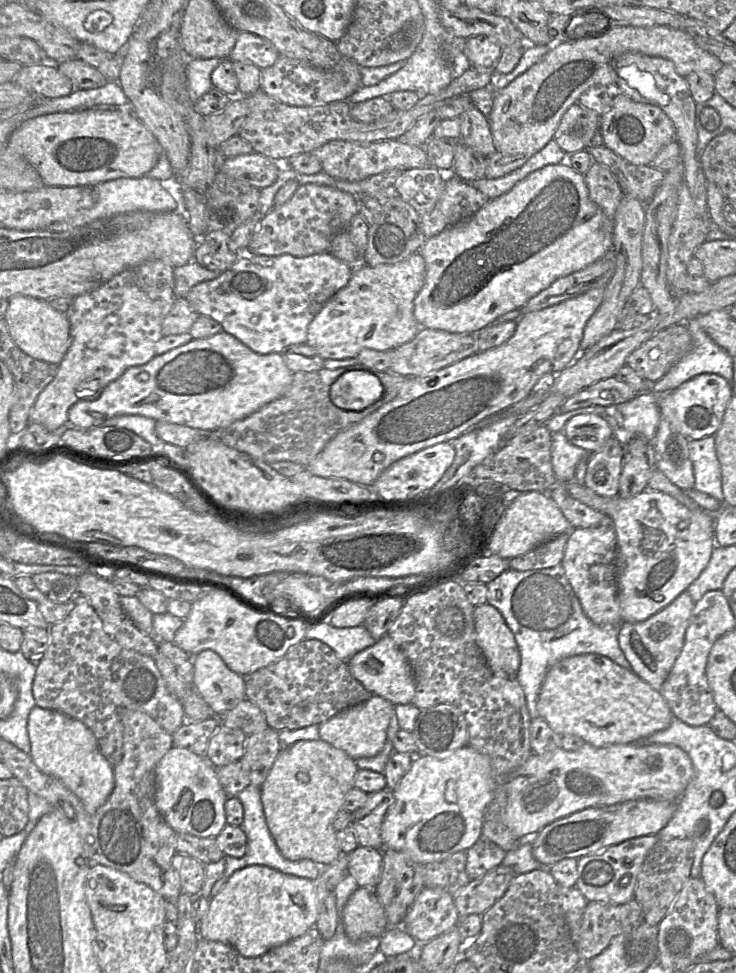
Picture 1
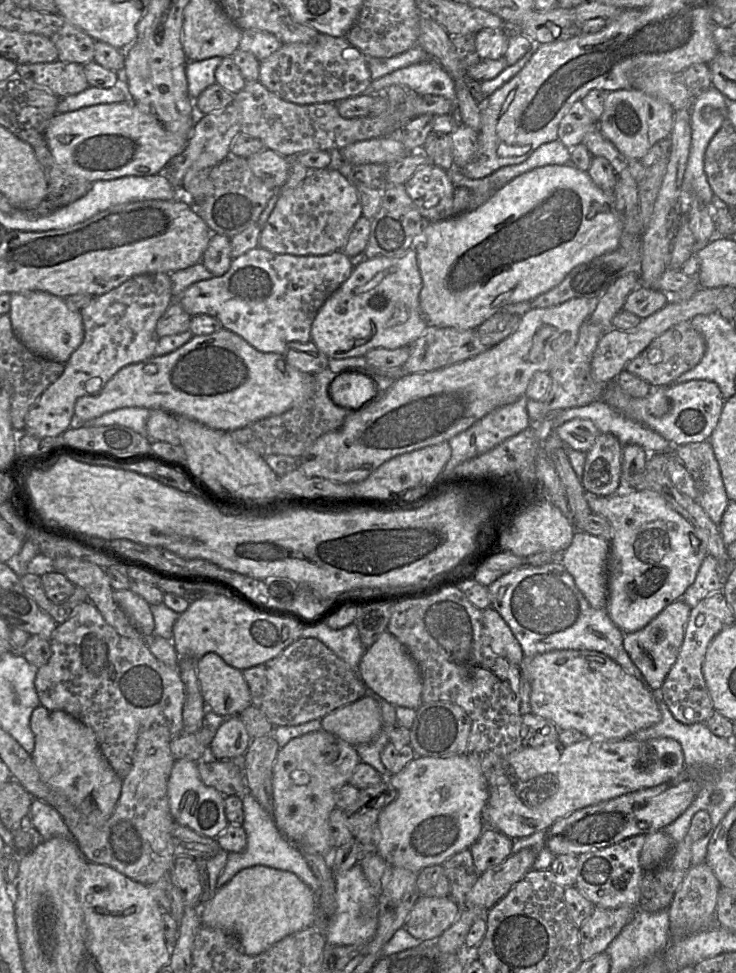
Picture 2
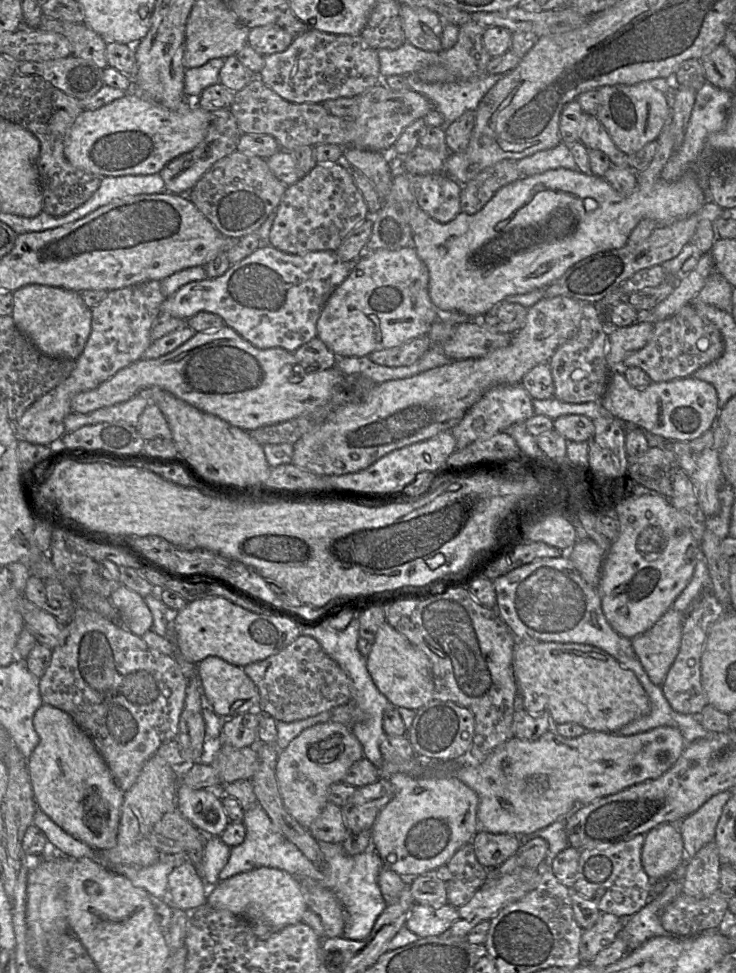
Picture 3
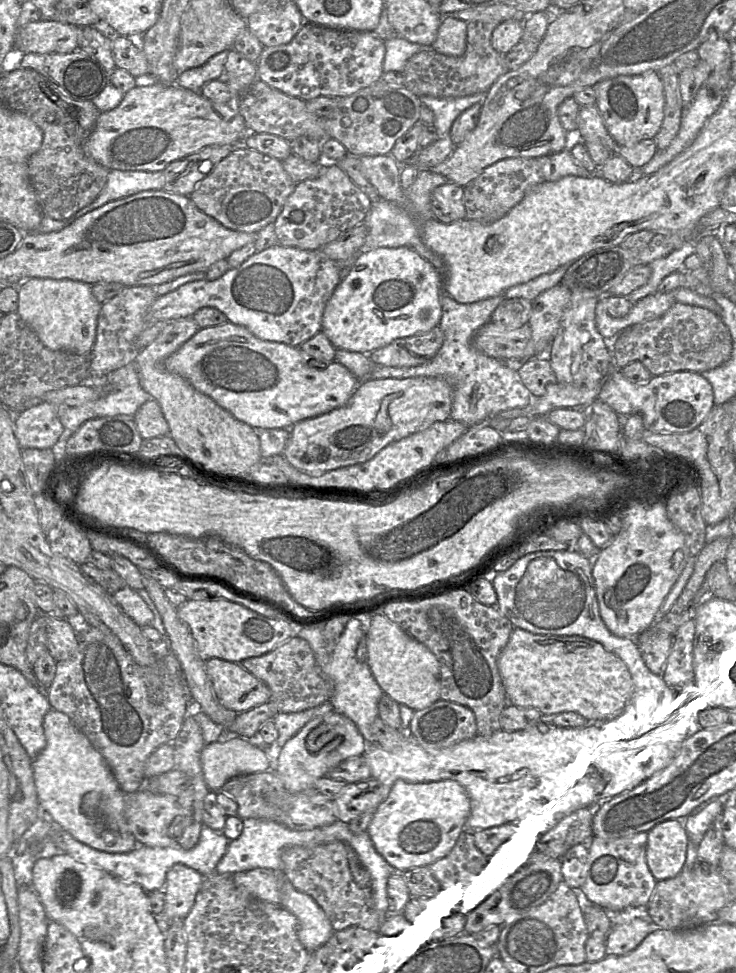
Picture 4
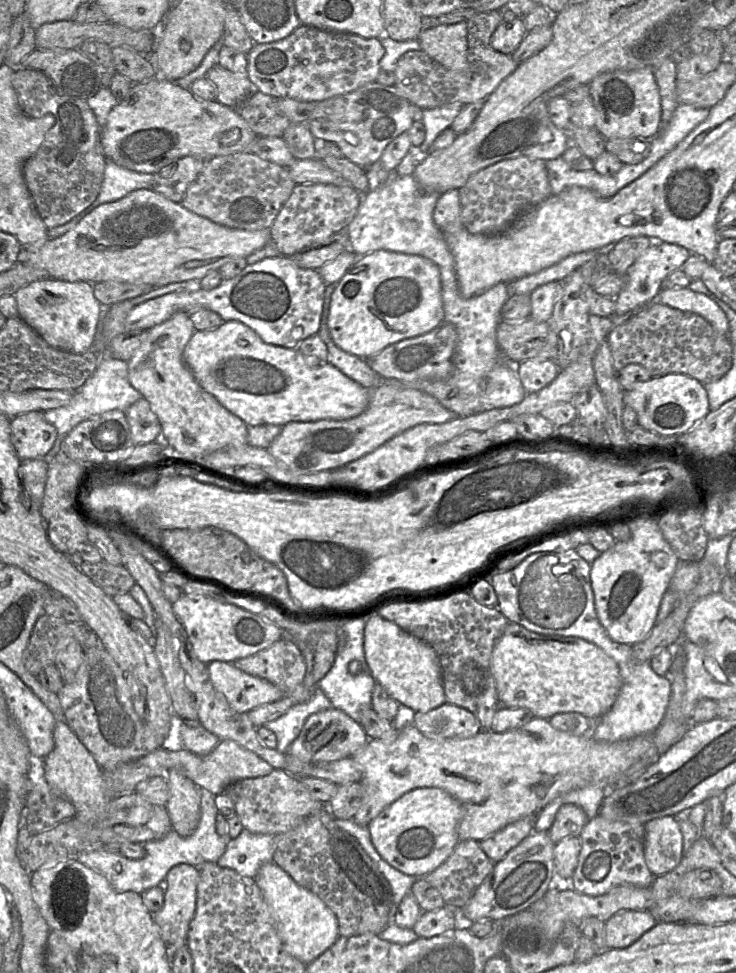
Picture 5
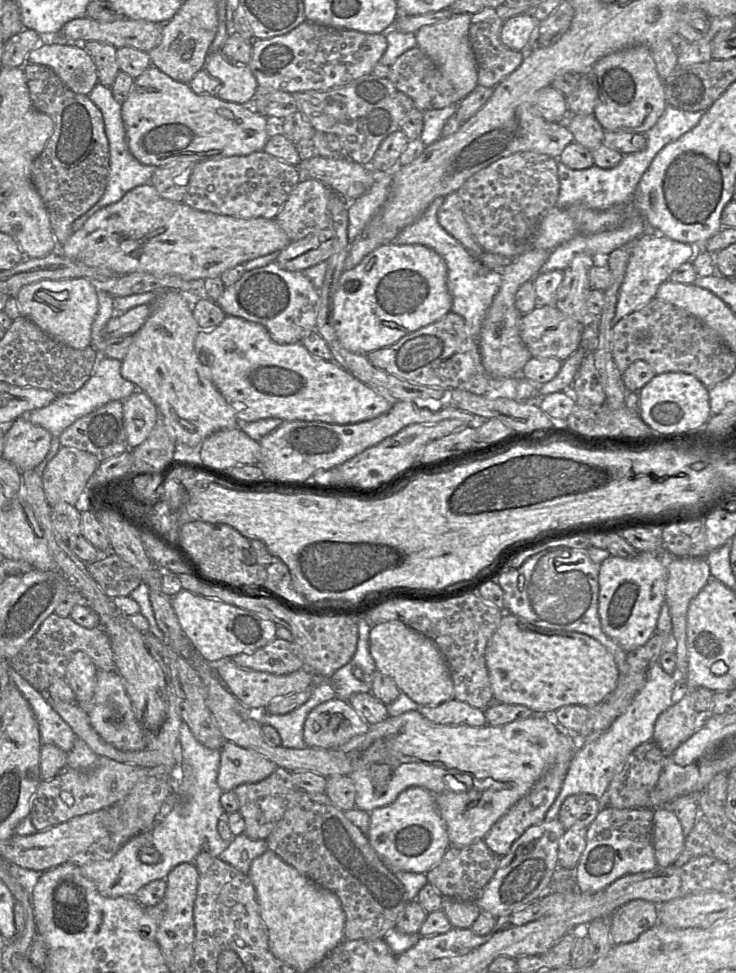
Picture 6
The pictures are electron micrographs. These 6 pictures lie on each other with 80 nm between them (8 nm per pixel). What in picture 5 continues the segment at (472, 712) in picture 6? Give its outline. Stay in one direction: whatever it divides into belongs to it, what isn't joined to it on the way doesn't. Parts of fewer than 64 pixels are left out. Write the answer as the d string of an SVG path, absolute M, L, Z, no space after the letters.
M445 702L428 712L416 712L413 725L427 738L469 738L478 734L481 724L468 709Z

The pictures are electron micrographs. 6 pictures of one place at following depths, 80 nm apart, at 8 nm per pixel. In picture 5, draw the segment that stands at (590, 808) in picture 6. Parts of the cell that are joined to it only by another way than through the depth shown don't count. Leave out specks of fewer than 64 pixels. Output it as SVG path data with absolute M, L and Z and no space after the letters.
M564 804L558 810L554 823L548 830L548 835L553 843L557 844L567 836L580 836L589 821L581 807Z

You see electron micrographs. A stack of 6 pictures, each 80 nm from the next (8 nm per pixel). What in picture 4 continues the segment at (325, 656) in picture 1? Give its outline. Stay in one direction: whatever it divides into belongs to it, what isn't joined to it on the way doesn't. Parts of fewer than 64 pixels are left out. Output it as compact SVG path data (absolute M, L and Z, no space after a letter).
M296 635L274 650L244 659L240 664L268 686L271 693L269 701L282 713L314 708L329 701L334 693L334 682L318 664L310 644Z

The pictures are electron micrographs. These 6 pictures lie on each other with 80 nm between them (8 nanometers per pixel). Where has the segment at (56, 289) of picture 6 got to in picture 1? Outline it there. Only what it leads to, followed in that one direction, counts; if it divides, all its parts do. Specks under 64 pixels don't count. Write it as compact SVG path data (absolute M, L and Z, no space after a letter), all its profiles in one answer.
M16 295L9 299L5 314L13 341L27 355L51 364L59 364L71 344L67 316L51 307L48 300Z

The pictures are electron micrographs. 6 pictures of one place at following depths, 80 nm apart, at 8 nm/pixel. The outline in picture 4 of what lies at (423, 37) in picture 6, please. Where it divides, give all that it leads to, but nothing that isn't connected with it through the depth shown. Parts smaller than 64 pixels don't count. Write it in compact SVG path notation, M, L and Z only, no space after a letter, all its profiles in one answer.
M452 16L442 17L437 36L432 47L435 51L462 56L467 44L467 22Z

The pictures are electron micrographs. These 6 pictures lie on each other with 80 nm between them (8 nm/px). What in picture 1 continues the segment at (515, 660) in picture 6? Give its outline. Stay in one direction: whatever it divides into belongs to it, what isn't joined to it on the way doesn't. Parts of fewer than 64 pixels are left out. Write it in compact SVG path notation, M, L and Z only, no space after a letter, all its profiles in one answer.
M596 653L566 657L554 664L541 685L536 707L539 717L557 734L579 736L594 747L635 743L668 728L673 719L659 691L632 670Z

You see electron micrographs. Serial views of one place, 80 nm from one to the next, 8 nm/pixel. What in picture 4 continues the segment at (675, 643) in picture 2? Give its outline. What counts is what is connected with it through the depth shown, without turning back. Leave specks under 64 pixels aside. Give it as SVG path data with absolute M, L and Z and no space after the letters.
M651 625L635 639L649 671L662 678L664 667L672 649L674 634L669 634Z

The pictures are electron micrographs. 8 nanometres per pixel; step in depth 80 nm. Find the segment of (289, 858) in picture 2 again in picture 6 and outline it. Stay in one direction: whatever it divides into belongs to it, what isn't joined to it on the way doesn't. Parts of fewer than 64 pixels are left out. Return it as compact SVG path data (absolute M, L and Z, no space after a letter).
M246 834L234 836L227 848L218 856L222 861L248 875L252 861L268 850L266 840L255 840Z

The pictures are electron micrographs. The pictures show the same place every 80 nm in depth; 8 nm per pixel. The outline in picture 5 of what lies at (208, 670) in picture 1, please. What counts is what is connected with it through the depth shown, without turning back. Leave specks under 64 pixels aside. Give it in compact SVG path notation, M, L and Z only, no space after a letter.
M212 661L208 664L214 687L224 694L239 713L284 698L284 692L272 682L237 668L233 662Z

